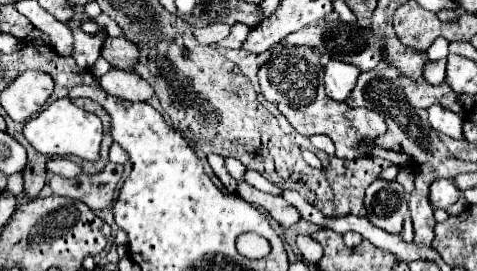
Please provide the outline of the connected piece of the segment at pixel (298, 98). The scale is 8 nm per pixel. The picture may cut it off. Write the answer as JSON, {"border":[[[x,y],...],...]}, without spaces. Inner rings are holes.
{"border":[[[276,47],[270,59],[260,67],[258,81],[262,95],[276,103],[276,107],[300,135],[328,135],[336,145],[336,155],[342,159],[366,157],[367,154],[358,149],[359,142],[366,137],[374,139],[388,129],[380,113],[365,107],[350,108],[346,103],[336,103],[326,95],[324,67],[310,47]]]}

